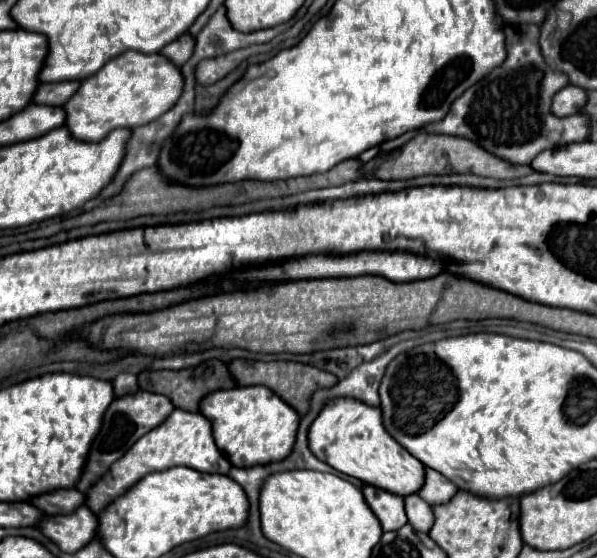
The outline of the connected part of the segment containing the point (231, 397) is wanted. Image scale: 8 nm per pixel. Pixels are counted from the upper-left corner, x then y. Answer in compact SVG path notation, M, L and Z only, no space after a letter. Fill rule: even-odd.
M234 387L208 393L200 401L200 413L212 423L212 435L216 447L232 461L234 467L264 465L268 461L280 461L296 439L298 413L292 411L280 397L268 387Z

